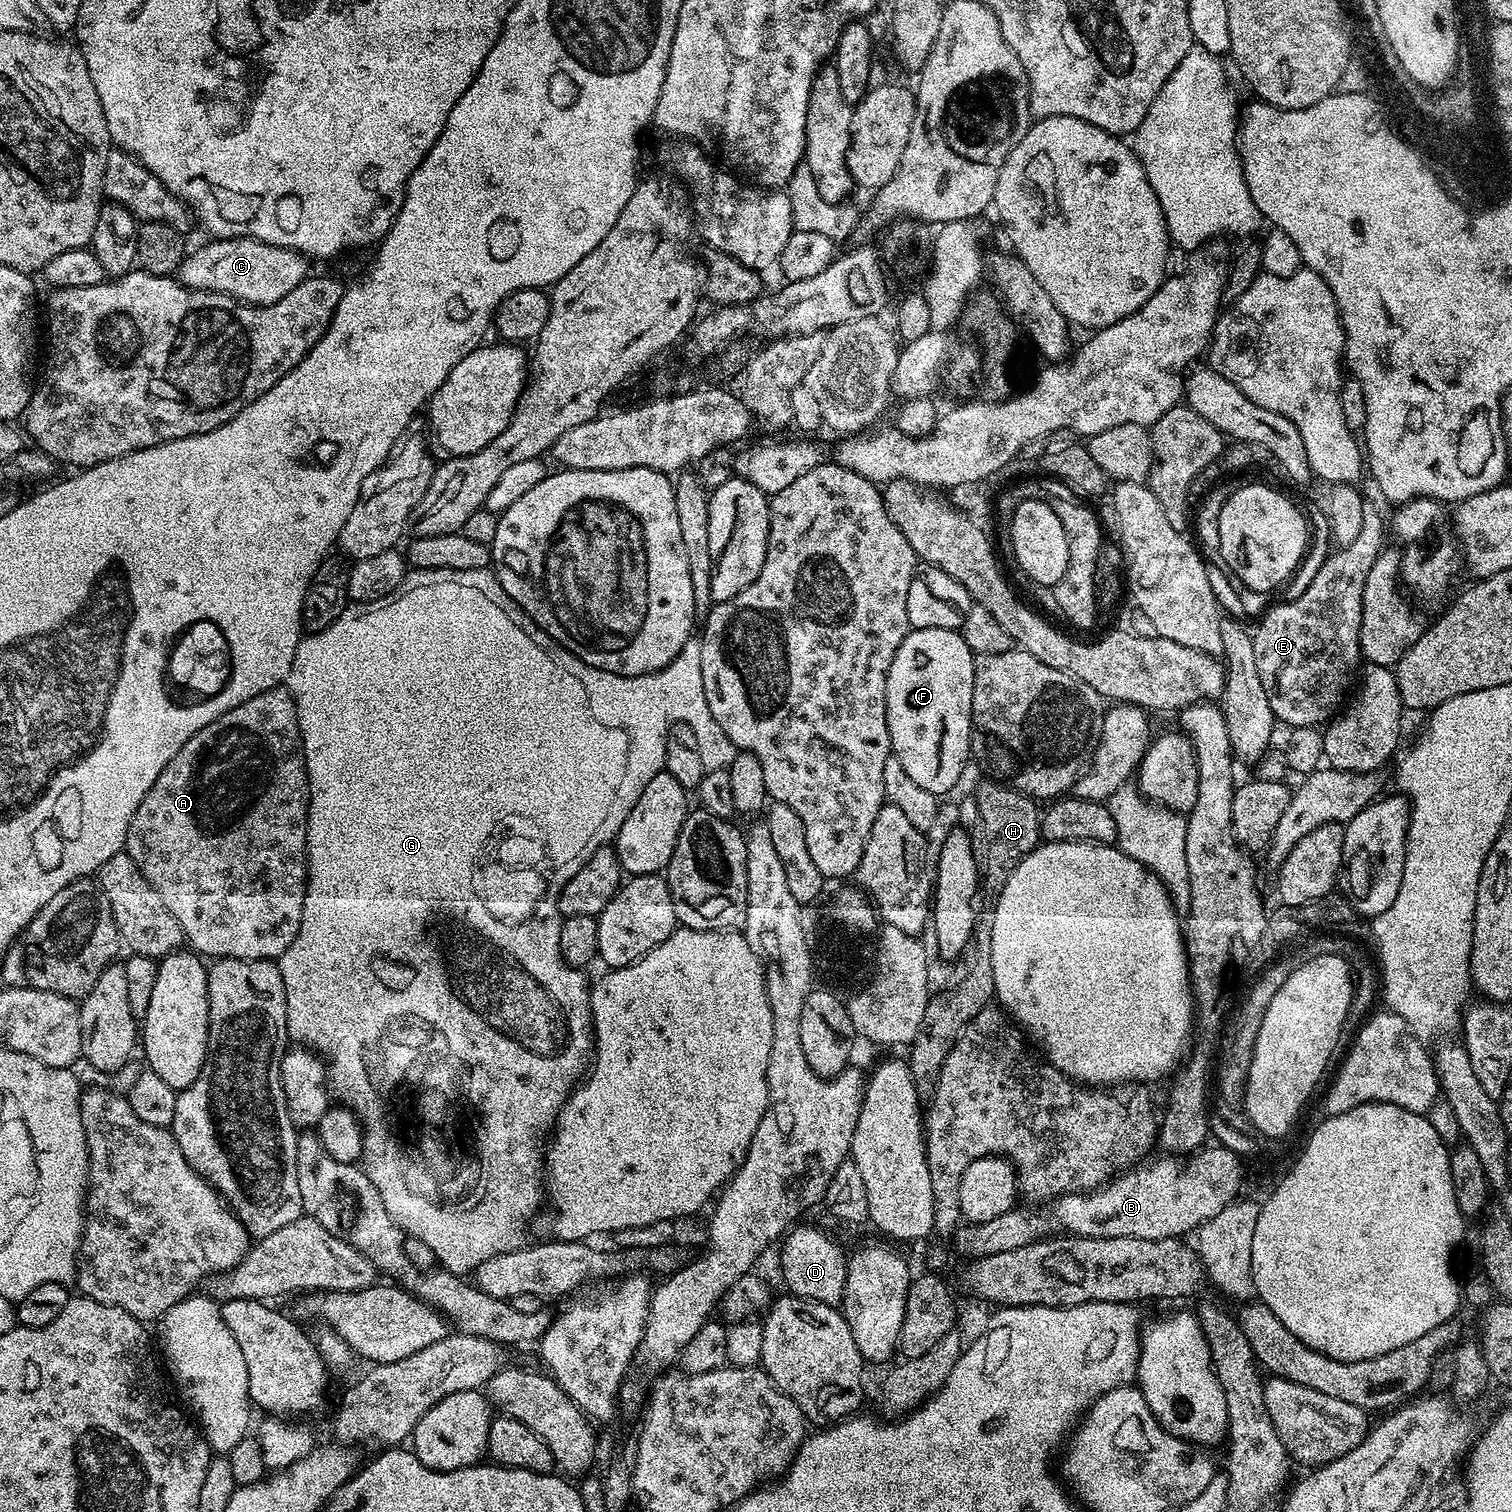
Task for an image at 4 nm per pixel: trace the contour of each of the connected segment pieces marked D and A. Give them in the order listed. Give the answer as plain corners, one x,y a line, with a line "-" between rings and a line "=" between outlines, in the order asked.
796,1226
783,1237
780,1248
780,1276
789,1293
814,1302
839,1305
846,1290
848,1256
820,1228
=
287,687
271,688
246,702
242,706
234,706
226,714
222,714
210,726
198,730
194,738
174,754
174,758
158,774
154,786
142,798
138,810
134,810
134,818
128,827
124,851
138,866
138,870
158,890
162,902
166,902
166,910
178,918
178,926
182,926
184,939
191,951
201,957
242,958
243,960
276,960
294,942
292,932
296,932
296,920
300,920
300,896
304,896
304,863
308,861
308,767
304,761
304,736
300,733
298,710
294,698

